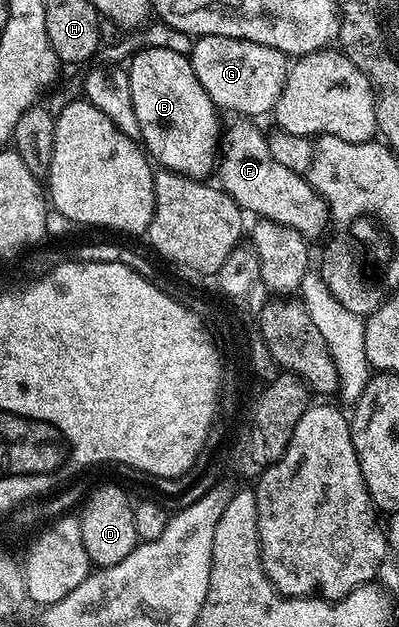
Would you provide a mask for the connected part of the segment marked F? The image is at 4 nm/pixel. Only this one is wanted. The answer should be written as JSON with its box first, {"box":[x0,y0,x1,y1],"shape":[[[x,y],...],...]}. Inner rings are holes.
{"box":[217,124,329,239],"shape":[[[243,124],[247,125],[239,125],[228,133],[226,130],[221,162],[217,167],[221,188],[239,204],[240,209],[248,214],[256,213],[256,218],[293,227],[293,231],[308,239],[321,236],[329,229],[327,200],[307,182],[304,174],[289,171],[289,167],[281,167],[281,163],[273,159],[265,133],[255,126],[258,124]]]}

